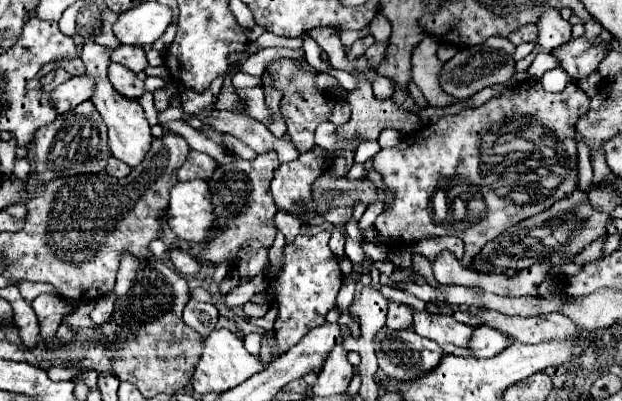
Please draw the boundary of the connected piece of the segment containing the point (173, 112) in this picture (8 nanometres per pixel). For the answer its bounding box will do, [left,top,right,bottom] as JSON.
[158,106,190,125]

